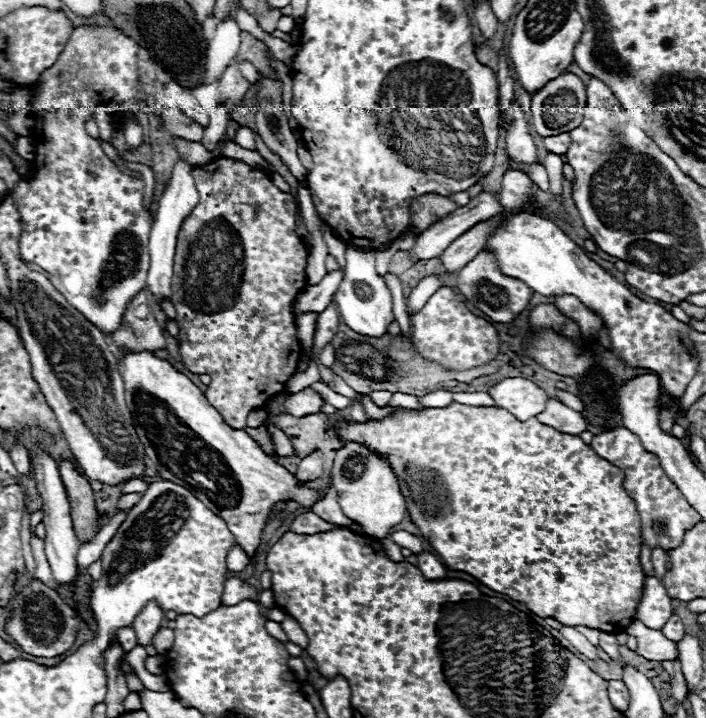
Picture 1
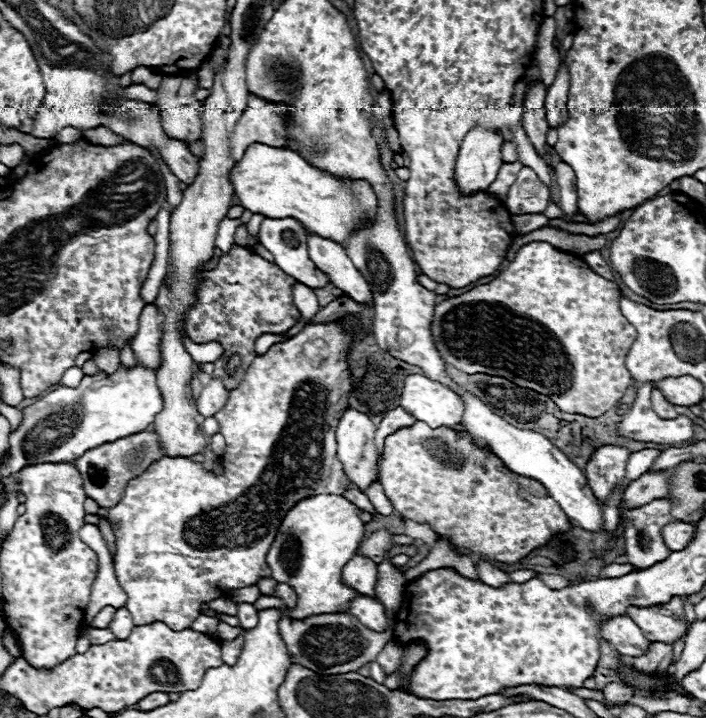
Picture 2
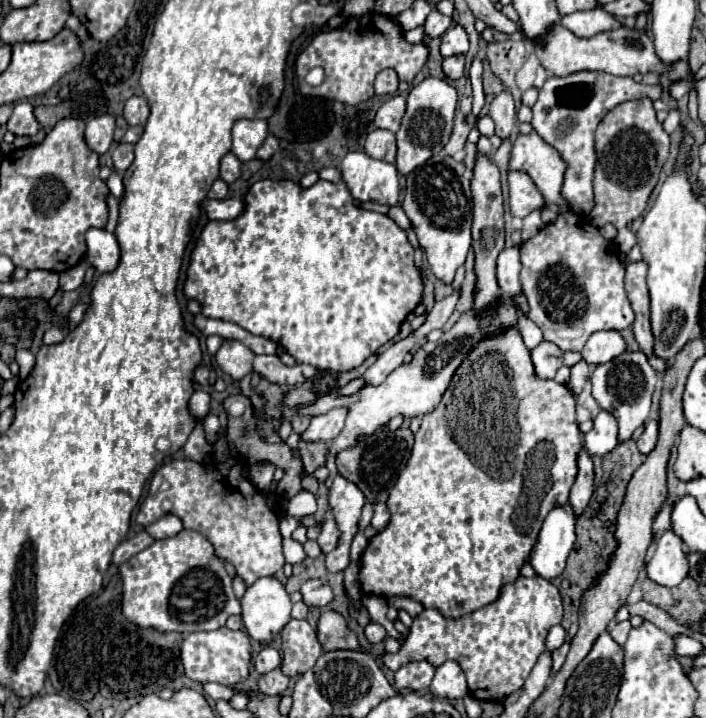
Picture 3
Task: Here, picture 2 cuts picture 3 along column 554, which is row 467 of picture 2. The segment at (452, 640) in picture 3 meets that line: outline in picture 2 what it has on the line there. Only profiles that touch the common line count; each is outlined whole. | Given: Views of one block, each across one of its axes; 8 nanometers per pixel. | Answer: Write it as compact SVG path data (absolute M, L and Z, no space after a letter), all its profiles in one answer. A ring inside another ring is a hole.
M602 446L594 452L592 460L588 462L588 466L586 466L588 486L602 502L606 502L612 486L622 482L622 478L626 474L624 468L626 468L630 454L632 452L626 448Z

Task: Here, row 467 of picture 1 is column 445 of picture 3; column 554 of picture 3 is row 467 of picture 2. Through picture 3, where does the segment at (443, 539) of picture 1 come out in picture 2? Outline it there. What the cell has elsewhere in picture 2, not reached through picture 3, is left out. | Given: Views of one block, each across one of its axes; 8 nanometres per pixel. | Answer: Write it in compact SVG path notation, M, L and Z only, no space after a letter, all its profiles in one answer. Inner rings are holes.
M416 422L412 428L402 428L390 436L386 436L386 442L384 442L384 458L380 462L380 484L386 492L386 496L390 498L392 506L394 506L394 512L404 518L404 520L412 520L412 522L418 522L418 524L428 524L438 536L448 536L456 548L460 550L468 550L470 554L474 556L480 556L484 560L498 560L498 562L506 562L506 564L514 564L518 562L520 558L524 558L526 554L530 554L534 548L540 548L544 546L554 534L558 532L566 532L570 528L570 522L566 518L566 514L562 512L562 508L556 504L556 500L552 500L546 492L546 488L536 482L536 480L528 480L524 476L516 476L512 470L508 470L504 466L504 462L494 456L490 450L482 450L478 446L474 446L470 442L470 436L466 432L454 432L452 428L428 428L424 422Z

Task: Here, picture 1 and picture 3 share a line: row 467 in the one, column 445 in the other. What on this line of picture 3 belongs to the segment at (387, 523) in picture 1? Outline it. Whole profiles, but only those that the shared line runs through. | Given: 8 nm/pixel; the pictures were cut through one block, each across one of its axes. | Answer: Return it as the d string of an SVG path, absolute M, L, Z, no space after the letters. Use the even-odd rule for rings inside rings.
M468 310L448 332L444 332L444 336L438 342L426 342L424 346L420 346L418 352L412 356L412 362L398 366L394 372L388 374L388 378L382 384L378 384L378 386L368 384L350 396L324 394L324 396L318 396L312 404L300 406L296 410L298 416L320 416L320 414L330 412L332 408L348 410L346 426L332 441L328 452L326 467L329 469L329 476L324 482L327 488L332 486L337 475L335 461L338 452L352 446L360 436L370 436L378 428L384 428L398 414L412 418L412 416L422 416L422 414L430 412L432 408L436 408L436 404L440 402L442 394L446 392L446 388L452 380L452 372L460 366L460 360L464 360L464 352L468 352L468 348L472 348L472 344L476 344L476 340L480 340L480 324L484 324L484 316L476 316L476 312Z

